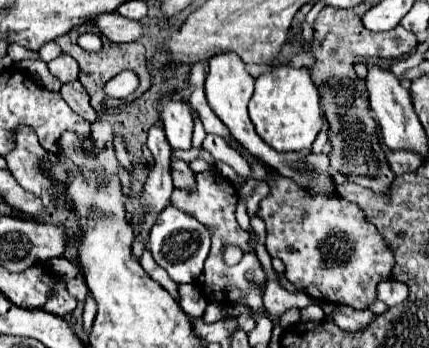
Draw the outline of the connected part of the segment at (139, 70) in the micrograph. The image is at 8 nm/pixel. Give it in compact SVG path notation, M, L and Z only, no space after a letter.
M78 26L78 28L66 32L64 36L58 36L54 42L62 48L64 54L72 56L72 58L78 62L78 66L80 66L80 78L78 78L78 80L80 80L80 84L86 88L86 92L90 94L92 106L94 106L96 110L100 110L100 108L120 106L120 104L126 104L126 102L132 102L132 100L134 100L132 96L128 96L128 98L124 98L124 100L112 100L112 98L106 98L106 94L104 94L104 84L106 84L110 78L114 78L116 74L120 74L122 70L132 70L132 72L136 72L136 74L140 76L140 82L142 82L142 84L140 84L140 88L136 90L136 92L138 92L138 98L140 98L140 96L148 90L148 78L150 78L148 68L146 68L146 48L144 48L144 44L142 44L142 42L114 44L114 42L110 42L108 38L102 36L104 46L102 46L100 52L84 52L84 50L76 44L76 38L78 38L80 34L84 34L86 30L88 30L88 26Z

